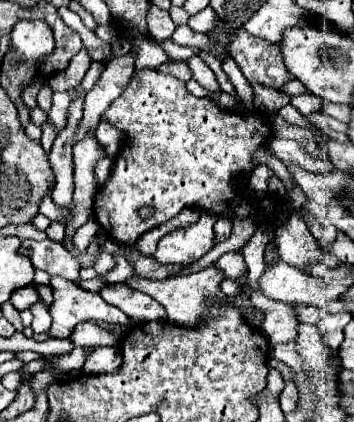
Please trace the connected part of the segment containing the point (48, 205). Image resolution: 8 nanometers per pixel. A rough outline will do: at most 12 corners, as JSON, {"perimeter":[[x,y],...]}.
{"perimeter":[[51,191],[43,195],[39,211],[51,221],[67,217],[63,209],[53,203]]}

